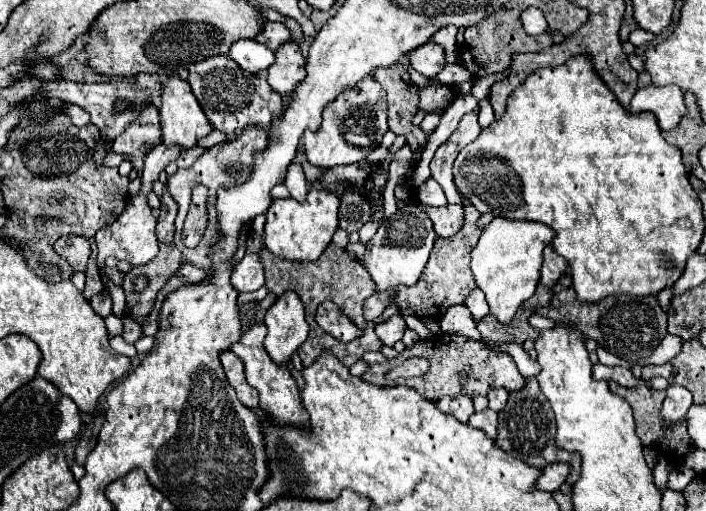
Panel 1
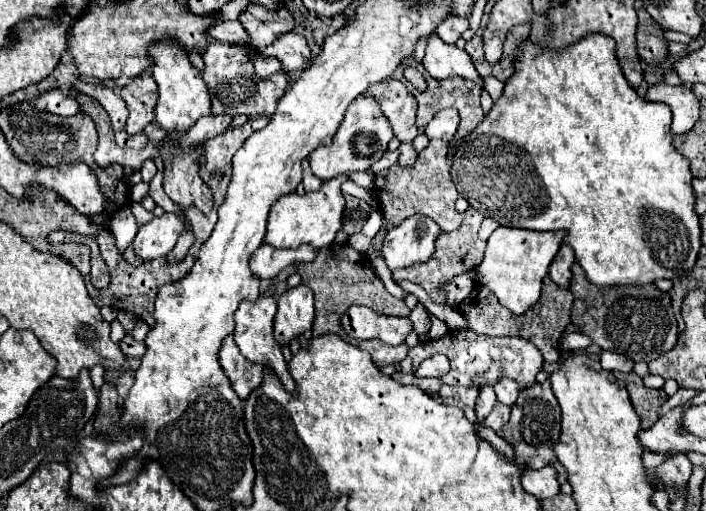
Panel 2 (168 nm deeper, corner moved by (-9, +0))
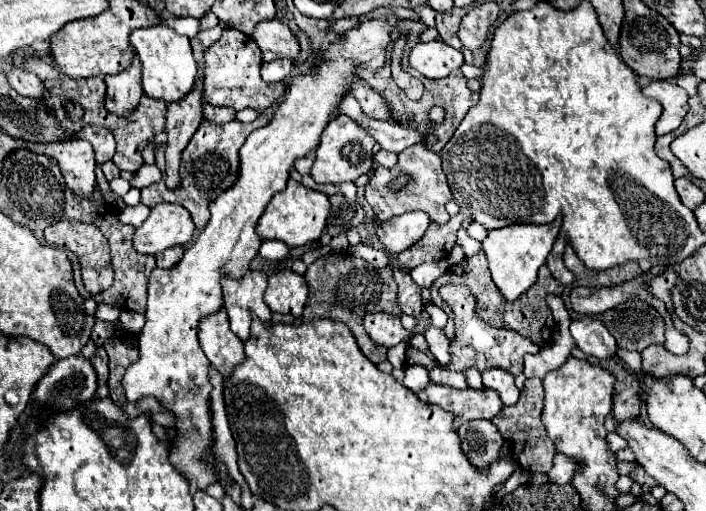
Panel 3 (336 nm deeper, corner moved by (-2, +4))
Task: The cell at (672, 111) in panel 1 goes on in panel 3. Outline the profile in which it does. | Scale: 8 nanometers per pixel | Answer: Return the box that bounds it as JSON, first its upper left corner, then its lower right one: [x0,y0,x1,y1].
[642,80,688,136]

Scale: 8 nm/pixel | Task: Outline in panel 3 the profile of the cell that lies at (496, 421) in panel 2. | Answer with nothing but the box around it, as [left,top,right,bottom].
[416,384,504,428]

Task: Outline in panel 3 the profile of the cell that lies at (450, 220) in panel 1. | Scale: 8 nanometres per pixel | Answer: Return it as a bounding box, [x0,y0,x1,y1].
[366,142,452,224]

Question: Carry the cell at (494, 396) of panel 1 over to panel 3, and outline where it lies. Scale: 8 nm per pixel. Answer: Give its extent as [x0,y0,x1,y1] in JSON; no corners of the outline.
[482,368,520,406]

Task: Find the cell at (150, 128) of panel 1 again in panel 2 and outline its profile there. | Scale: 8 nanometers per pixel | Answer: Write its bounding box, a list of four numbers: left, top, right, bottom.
[121,74,155,134]

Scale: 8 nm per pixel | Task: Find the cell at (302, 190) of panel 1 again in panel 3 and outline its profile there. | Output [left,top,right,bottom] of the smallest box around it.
[294,150,314,176]

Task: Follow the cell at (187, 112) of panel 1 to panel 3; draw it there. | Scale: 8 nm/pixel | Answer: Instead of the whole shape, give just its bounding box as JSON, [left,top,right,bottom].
[130,24,198,102]

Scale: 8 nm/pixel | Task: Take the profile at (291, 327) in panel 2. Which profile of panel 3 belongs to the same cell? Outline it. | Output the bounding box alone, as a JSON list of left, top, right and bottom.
[264,270,308,318]

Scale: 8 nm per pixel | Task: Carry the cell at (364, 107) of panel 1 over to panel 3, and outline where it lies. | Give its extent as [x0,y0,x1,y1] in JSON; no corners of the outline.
[312,114,374,182]

